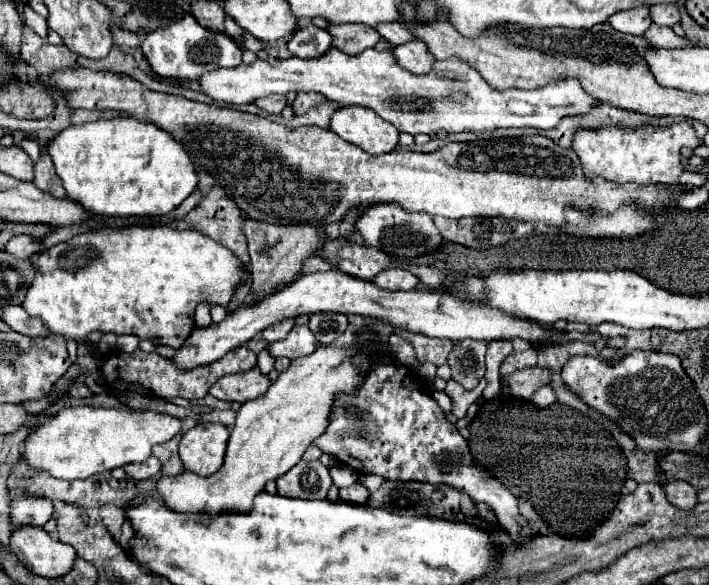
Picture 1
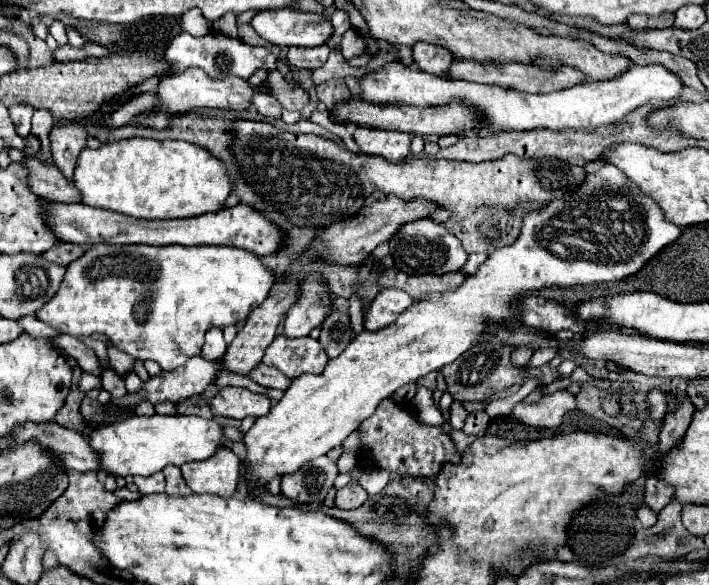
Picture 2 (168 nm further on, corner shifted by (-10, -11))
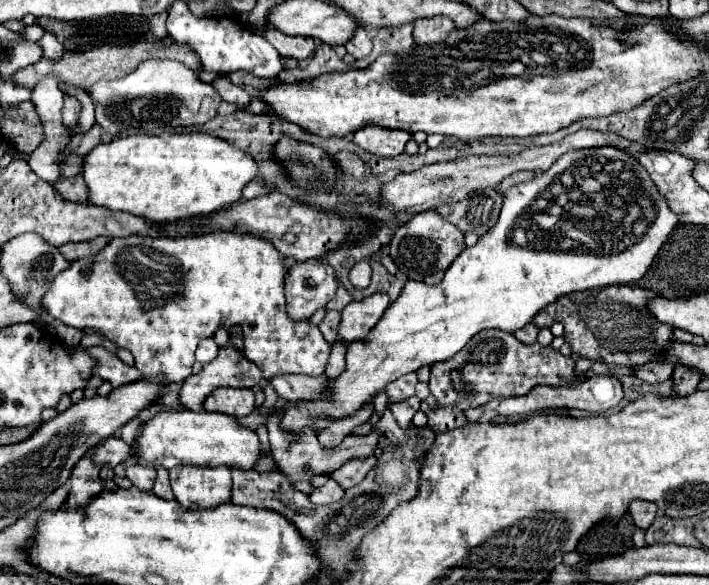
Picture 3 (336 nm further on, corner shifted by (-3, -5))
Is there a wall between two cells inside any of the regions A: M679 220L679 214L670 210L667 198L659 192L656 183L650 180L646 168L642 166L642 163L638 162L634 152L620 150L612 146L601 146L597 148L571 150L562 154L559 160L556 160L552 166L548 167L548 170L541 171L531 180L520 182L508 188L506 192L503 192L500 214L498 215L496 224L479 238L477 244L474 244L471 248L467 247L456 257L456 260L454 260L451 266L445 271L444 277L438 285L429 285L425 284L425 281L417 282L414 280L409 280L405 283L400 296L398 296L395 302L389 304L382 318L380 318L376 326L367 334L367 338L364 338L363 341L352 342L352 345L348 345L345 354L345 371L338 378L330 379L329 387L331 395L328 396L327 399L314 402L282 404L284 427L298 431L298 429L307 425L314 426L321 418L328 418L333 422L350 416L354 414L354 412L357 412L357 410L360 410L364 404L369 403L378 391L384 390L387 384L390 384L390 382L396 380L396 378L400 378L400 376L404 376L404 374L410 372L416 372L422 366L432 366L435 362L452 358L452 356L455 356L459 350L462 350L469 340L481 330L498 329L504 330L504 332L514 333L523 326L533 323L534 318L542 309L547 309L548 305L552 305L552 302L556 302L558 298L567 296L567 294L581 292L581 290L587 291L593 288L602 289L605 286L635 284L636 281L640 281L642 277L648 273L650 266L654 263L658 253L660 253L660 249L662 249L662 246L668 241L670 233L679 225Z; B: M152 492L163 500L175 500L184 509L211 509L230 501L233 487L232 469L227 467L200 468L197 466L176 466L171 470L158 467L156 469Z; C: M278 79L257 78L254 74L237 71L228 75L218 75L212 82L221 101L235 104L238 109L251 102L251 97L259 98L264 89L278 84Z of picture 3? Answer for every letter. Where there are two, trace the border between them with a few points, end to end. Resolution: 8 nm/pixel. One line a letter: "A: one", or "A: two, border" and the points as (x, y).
A: one
B: two, border (169, 471), (169, 484), (175, 498)
C: two, border (227, 75), (231, 83), (243, 87), (250, 97)

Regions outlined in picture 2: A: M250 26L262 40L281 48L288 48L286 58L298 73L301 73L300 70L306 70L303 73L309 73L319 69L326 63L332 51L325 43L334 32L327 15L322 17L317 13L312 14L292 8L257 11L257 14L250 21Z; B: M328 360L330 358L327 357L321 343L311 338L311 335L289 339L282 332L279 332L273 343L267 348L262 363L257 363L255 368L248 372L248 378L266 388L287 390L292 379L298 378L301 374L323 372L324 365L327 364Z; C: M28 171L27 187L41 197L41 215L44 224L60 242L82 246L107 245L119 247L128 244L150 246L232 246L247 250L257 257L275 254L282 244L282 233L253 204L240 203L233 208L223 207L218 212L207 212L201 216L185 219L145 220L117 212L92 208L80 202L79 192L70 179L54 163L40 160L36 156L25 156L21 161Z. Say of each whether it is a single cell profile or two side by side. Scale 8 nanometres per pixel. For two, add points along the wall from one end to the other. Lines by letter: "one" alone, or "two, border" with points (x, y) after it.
A: two, border (325, 44), (320, 43), (313, 47), (291, 46), (288, 48)
B: two, border (261, 363), (275, 367), (291, 379)
C: two, border (42, 200), (61, 202), (79, 202)

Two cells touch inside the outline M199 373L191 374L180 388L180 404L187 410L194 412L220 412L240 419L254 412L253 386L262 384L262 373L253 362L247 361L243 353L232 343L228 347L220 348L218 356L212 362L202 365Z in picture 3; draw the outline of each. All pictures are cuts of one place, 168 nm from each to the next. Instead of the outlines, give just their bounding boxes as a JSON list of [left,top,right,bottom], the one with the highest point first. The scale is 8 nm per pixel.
[[180,343,262,412],[203,388,254,419]]

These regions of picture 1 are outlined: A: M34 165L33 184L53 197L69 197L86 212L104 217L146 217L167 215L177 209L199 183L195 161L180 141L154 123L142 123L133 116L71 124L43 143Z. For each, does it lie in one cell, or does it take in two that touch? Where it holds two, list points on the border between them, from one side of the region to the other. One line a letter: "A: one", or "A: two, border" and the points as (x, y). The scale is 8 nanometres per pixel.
A: two, border (47, 142), (47, 154), (52, 160), (54, 171), (60, 179), (66, 195)

